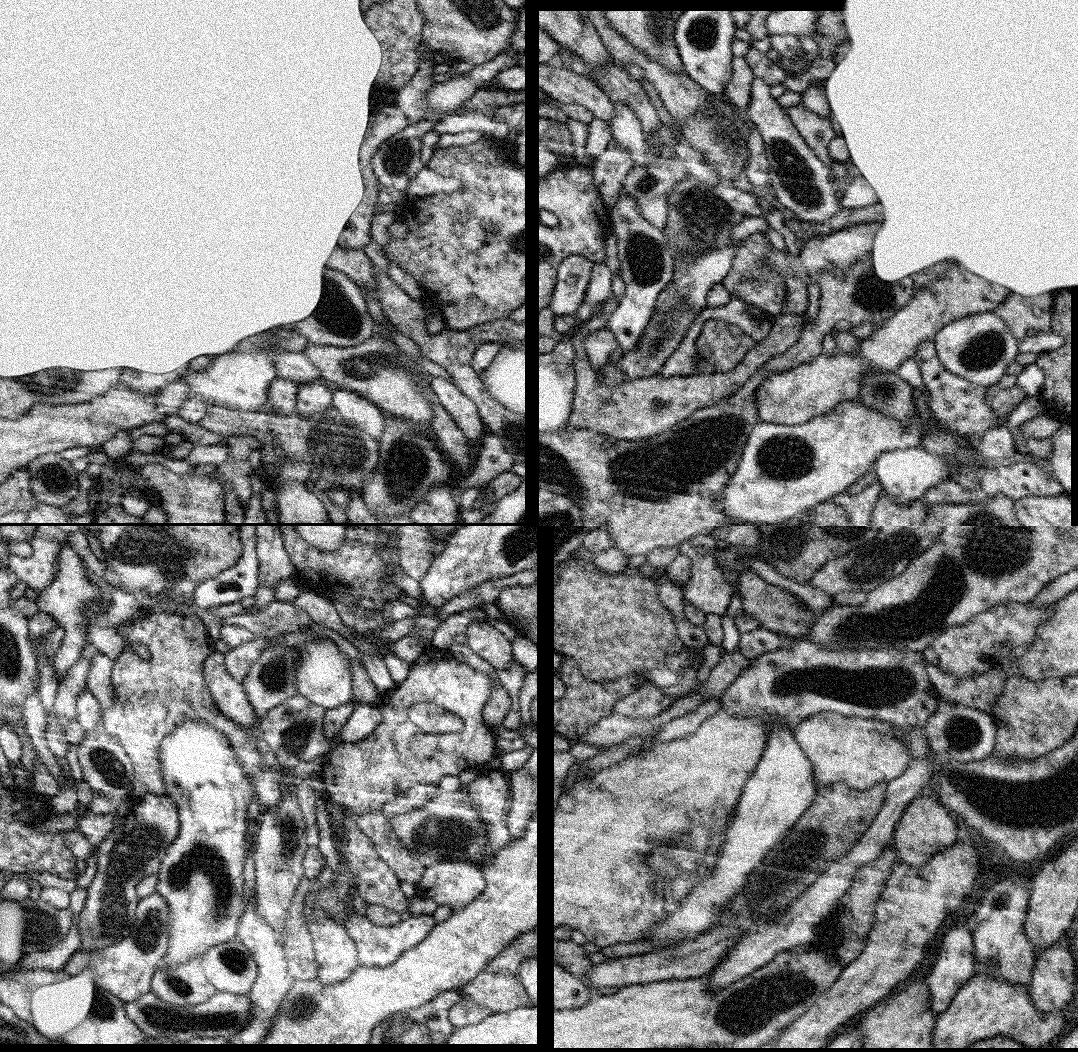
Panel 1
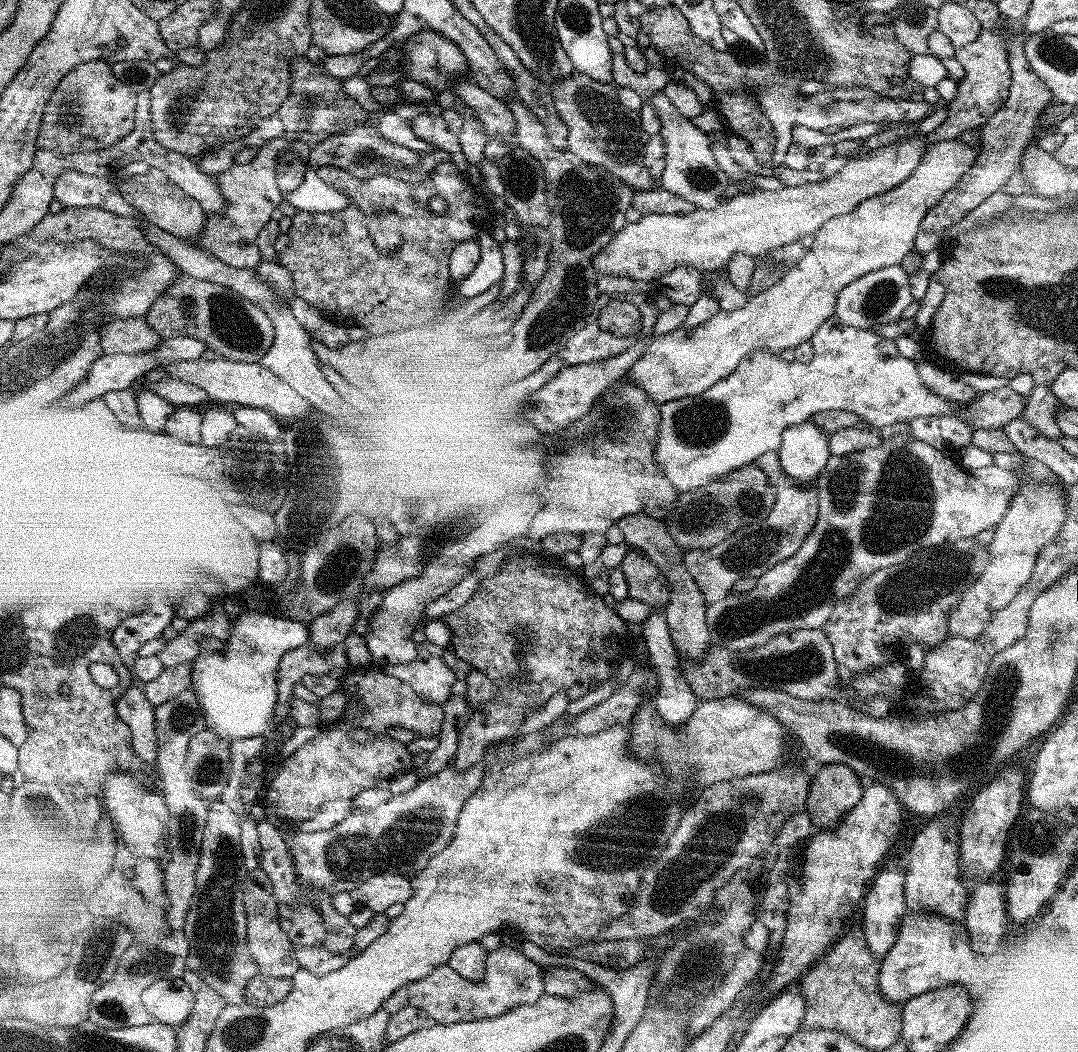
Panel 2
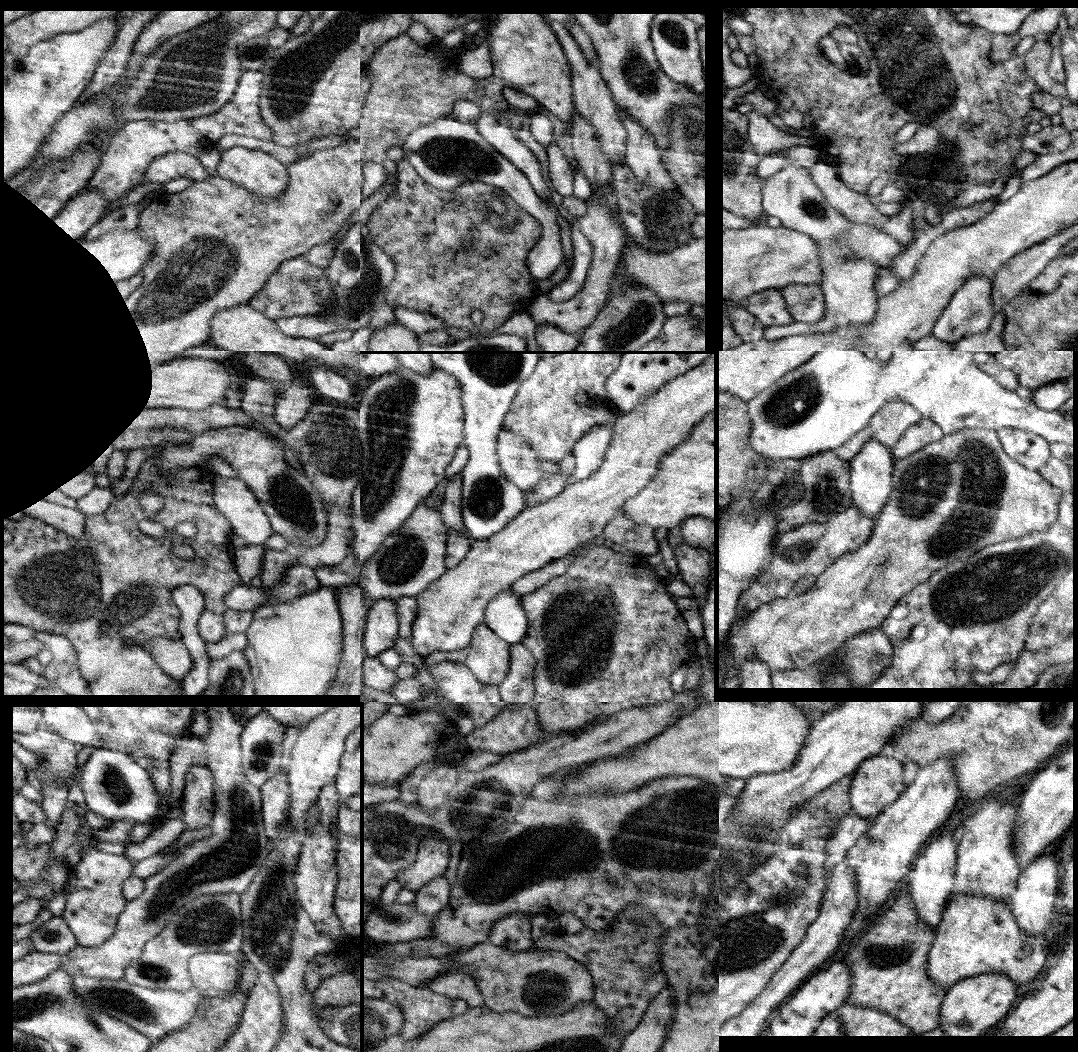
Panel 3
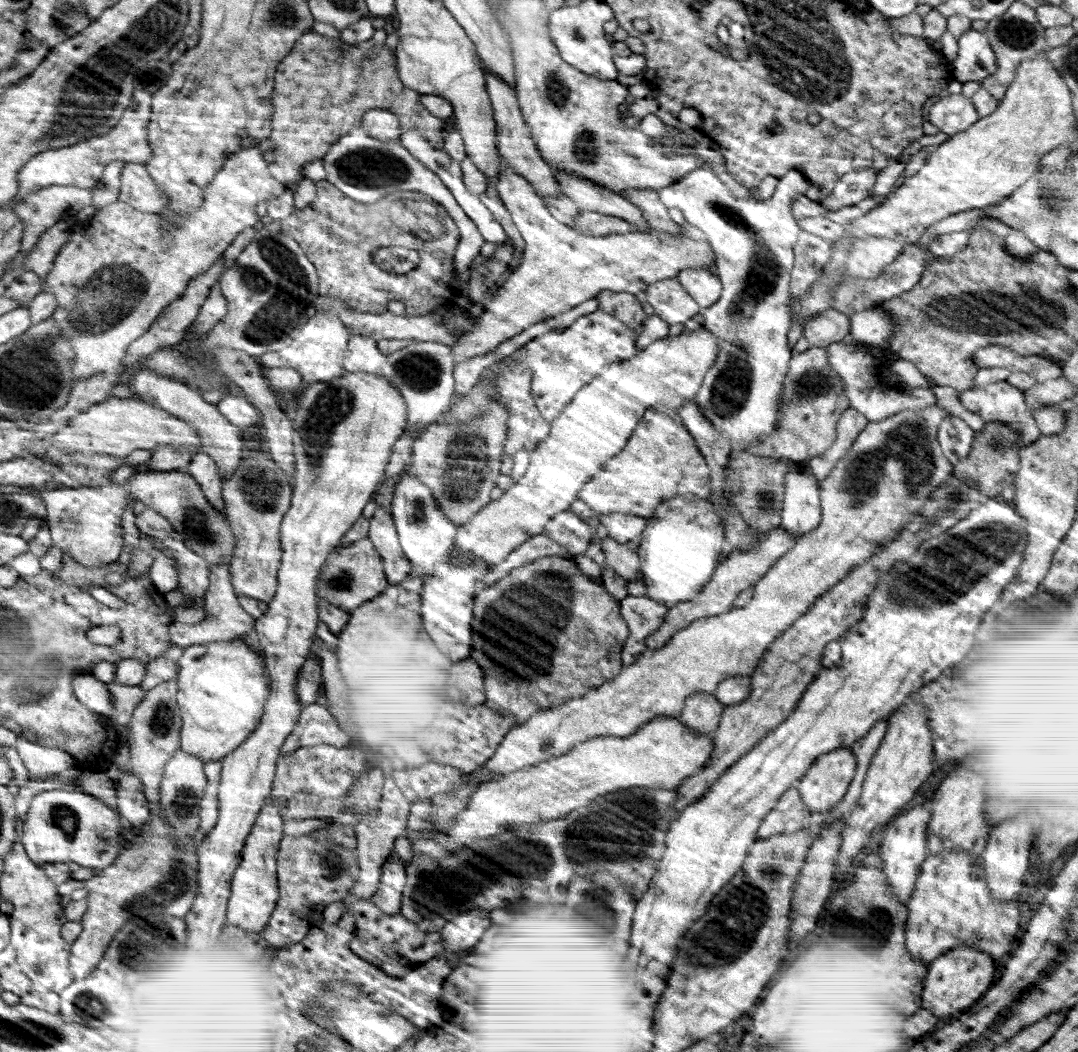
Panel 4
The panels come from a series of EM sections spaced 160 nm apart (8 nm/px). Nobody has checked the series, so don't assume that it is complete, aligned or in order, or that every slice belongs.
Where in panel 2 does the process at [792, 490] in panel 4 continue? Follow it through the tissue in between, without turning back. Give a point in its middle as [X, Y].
[805, 448]

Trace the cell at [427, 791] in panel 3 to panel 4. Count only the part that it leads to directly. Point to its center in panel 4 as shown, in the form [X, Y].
[376, 837]

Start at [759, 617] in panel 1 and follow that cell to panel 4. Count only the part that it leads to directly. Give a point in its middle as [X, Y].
[625, 559]

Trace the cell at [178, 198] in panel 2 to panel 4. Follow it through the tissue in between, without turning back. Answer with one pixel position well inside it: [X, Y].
[138, 191]

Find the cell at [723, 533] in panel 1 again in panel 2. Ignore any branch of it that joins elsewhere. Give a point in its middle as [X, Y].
[686, 615]

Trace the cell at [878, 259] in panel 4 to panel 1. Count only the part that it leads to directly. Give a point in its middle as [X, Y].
[979, 348]

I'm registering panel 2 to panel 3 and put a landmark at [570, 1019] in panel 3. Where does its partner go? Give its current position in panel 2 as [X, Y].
[530, 1029]

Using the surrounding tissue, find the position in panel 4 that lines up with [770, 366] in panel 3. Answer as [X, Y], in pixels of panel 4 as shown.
[692, 375]

